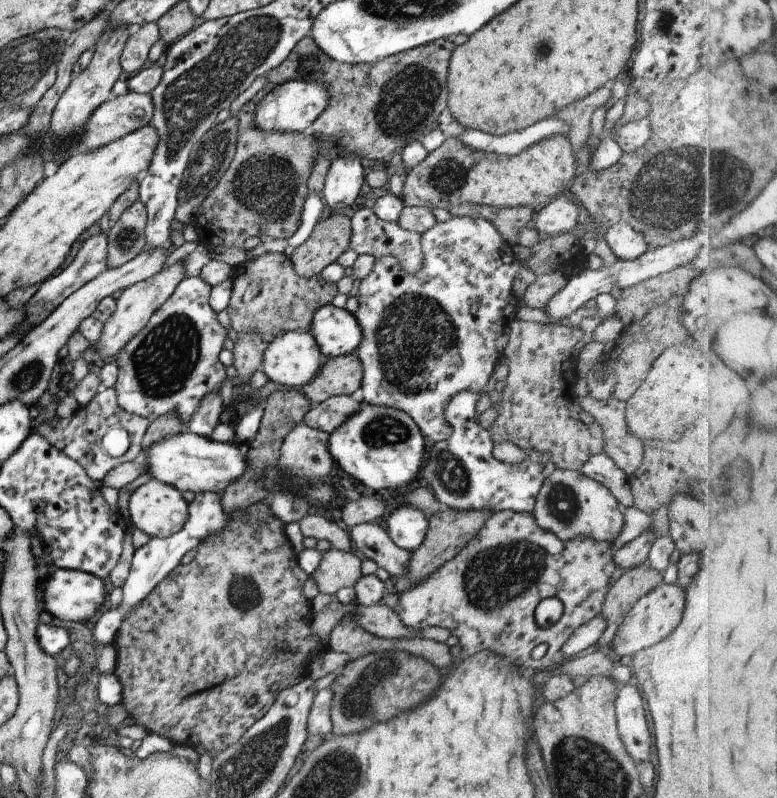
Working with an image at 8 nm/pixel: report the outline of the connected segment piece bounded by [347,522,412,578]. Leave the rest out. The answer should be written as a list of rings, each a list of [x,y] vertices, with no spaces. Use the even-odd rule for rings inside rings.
[[[376,522],[359,523],[347,531],[354,551],[364,560],[373,560],[390,576],[396,578],[408,568],[412,553],[395,546],[388,532]]]

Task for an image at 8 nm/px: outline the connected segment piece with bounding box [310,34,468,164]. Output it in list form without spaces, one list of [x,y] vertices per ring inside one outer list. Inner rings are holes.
[[[452,34],[446,38],[437,38],[428,44],[402,50],[372,64],[340,63],[339,74],[331,86],[330,102],[310,126],[310,132],[318,139],[319,158],[323,155],[333,161],[338,156],[358,154],[366,164],[382,158],[388,161],[389,157],[408,146],[412,140],[423,140],[426,134],[439,128],[438,117],[447,107],[448,60],[434,55],[433,50],[448,50],[450,58],[454,48],[464,42],[468,42],[468,36]]]

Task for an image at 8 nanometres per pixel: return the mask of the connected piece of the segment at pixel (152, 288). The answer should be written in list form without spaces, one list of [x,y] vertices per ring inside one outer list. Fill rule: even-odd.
[[[176,262],[169,268],[163,268],[155,276],[139,281],[137,284],[124,289],[122,296],[117,299],[117,306],[114,313],[103,319],[103,330],[100,339],[96,342],[99,355],[104,361],[114,361],[114,358],[128,345],[128,342],[135,338],[140,330],[146,327],[152,314],[164,305],[164,302],[174,293],[176,286],[185,278],[183,262]]]

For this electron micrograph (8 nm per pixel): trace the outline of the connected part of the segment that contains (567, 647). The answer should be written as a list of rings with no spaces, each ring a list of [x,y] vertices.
[[[598,614],[596,618],[592,618],[592,620],[589,620],[572,632],[572,636],[562,646],[560,654],[566,660],[569,660],[571,656],[580,655],[590,646],[598,644],[598,640],[602,638],[604,630],[606,630],[606,620],[604,620],[602,614]]]

